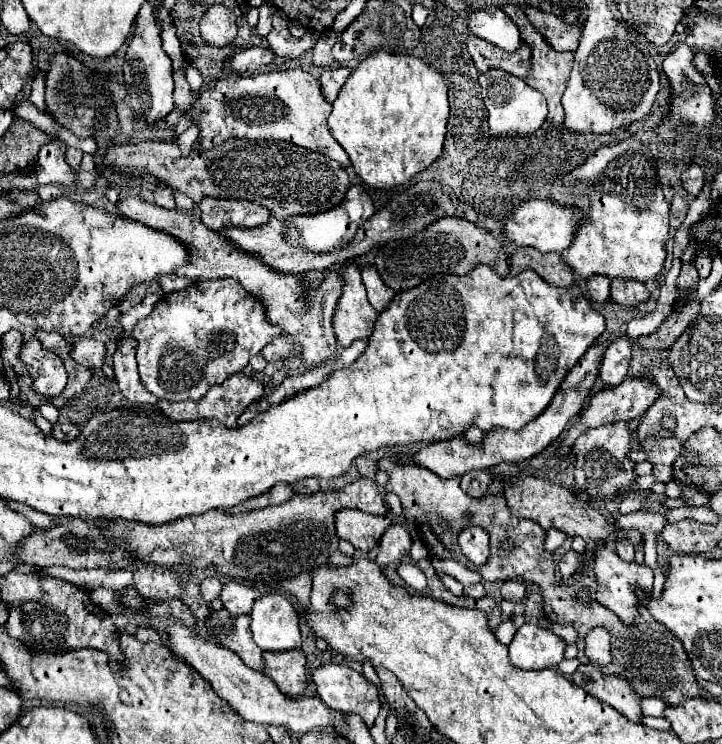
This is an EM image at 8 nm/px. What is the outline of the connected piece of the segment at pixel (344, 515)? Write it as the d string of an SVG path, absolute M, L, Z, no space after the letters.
M339 510L335 512L335 530L341 540L347 540L355 550L369 552L373 550L387 526L391 524L389 516L369 516L359 510Z

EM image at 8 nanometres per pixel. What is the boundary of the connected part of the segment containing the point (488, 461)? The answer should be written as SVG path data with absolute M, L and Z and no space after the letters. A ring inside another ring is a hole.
M605 344L591 346L583 354L583 358L573 366L573 370L565 376L559 392L555 394L551 404L545 408L545 412L539 414L535 420L531 420L527 426L523 426L519 432L495 428L495 430L489 430L487 436L479 444L469 444L465 438L435 442L435 444L429 444L429 446L409 454L409 458L413 462L429 468L431 472L435 472L441 478L451 478L451 476L463 476L469 470L487 470L489 466L495 466L499 462L523 462L527 458L537 456L541 450L545 450L565 430L567 422L581 410L585 398L589 396L589 390L593 388L593 384L597 380L597 370L599 370L601 356L603 356L605 348L607 348Z

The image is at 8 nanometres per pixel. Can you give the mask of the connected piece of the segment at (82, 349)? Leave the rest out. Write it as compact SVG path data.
M83 336L71 344L69 356L85 368L101 368L105 358L105 344L91 336Z

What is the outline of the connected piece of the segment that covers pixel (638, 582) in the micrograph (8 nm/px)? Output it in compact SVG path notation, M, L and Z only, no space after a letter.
M597 546L593 550L593 570L595 570L595 578L597 578L597 594L595 600L601 602L605 608L613 610L627 626L633 624L633 620L639 616L637 606L641 606L637 602L637 596L633 592L635 586L643 588L645 592L651 592L653 588L653 570L645 564L635 564L635 562L625 562L617 556L617 552L613 548L607 546Z

